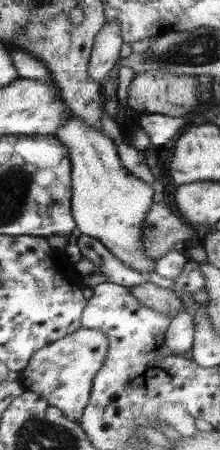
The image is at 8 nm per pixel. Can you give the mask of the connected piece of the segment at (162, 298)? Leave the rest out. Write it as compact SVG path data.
M148 281L138 287L130 287L129 291L142 305L167 316L174 317L183 305L180 295Z

